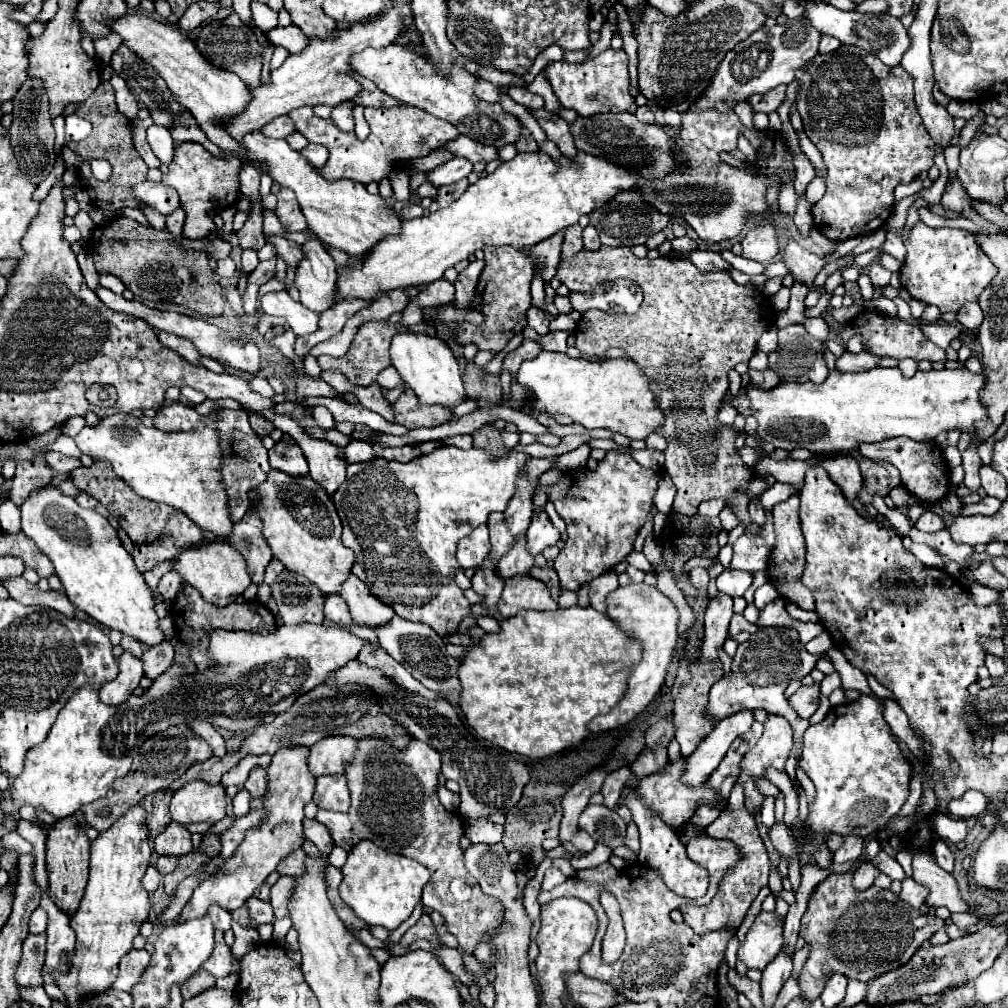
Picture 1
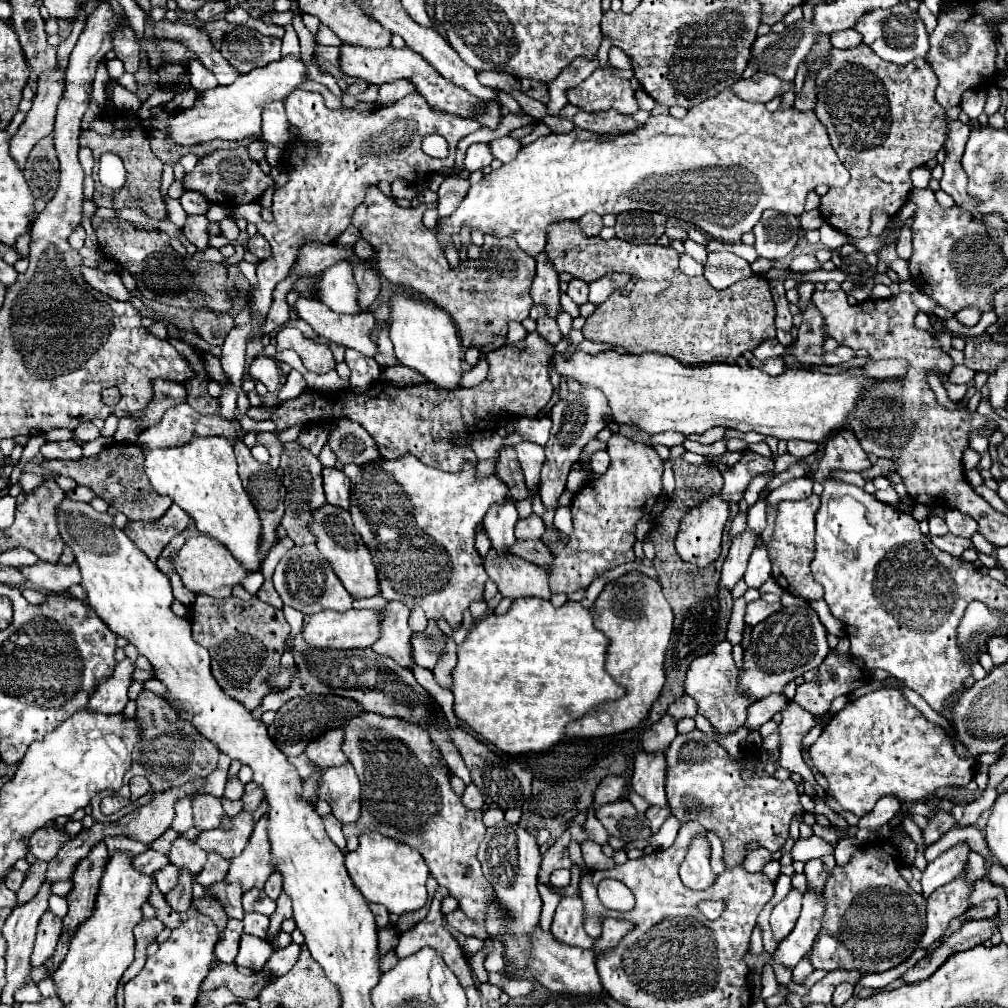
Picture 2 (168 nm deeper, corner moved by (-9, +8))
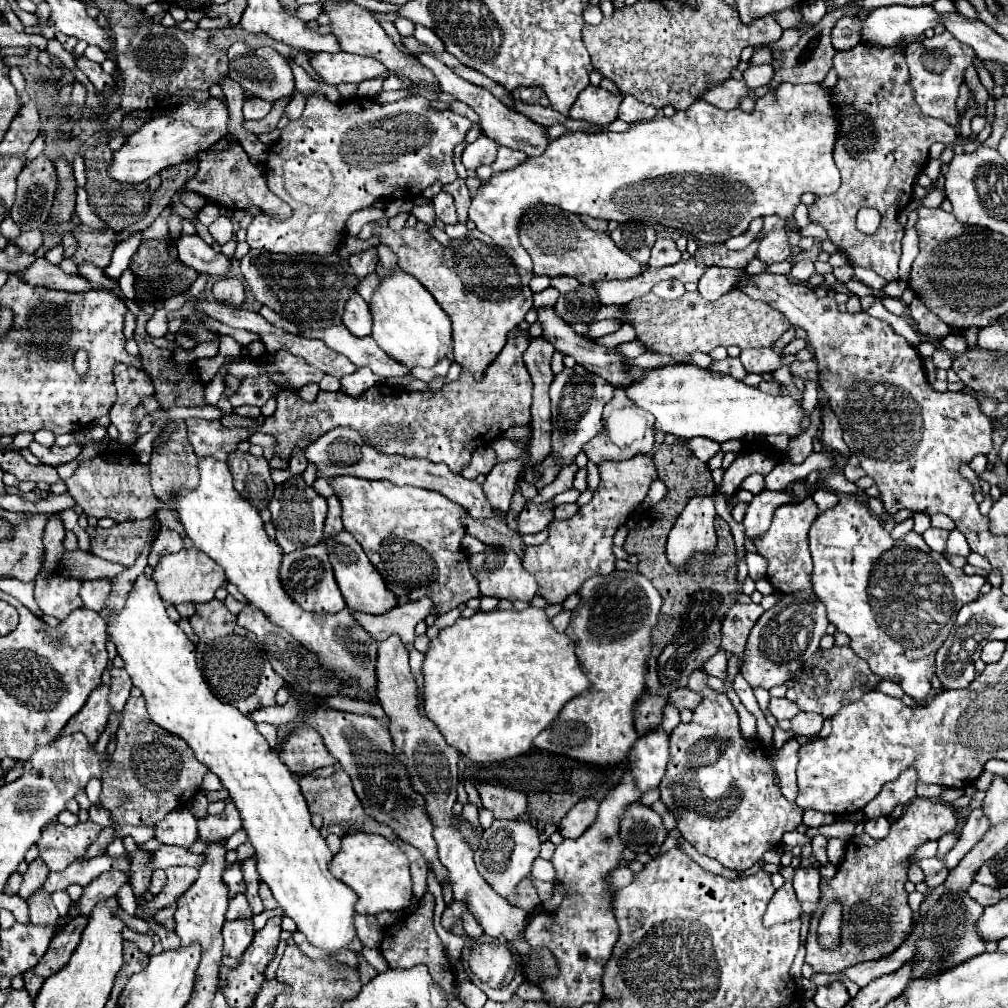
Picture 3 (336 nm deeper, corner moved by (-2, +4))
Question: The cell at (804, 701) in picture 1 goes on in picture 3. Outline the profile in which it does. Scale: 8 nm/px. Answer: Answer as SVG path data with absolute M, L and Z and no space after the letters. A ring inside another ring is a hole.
M837 647L831 649L817 649L811 655L811 661L805 661L799 667L799 673L793 677L793 689L797 691L797 705L801 711L813 711L823 715L825 719L833 717L843 705L857 701L867 691L873 691L881 683L869 669L869 665L853 653L851 647Z

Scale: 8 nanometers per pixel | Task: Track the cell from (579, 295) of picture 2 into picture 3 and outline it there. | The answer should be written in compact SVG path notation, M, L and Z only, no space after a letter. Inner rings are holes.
M555 277L551 279L551 287L555 287L559 293L569 293L579 287L579 281L575 281L575 277Z

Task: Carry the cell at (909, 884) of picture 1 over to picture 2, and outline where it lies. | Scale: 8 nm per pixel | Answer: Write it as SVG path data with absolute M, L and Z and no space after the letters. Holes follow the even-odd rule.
M960 843L952 849L948 849L946 853L942 853L932 863L928 863L928 867L922 871L922 879L920 879L922 895L930 897L932 891L954 881L964 871L964 861L966 861L968 851L970 851L968 845Z

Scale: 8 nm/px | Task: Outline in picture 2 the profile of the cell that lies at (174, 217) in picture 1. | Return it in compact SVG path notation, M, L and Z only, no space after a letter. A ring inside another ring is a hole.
M198 215L198 217L186 217L186 225L182 227L182 233L188 241L192 241L198 249L208 247L208 235L206 235L206 225L208 219L206 215Z

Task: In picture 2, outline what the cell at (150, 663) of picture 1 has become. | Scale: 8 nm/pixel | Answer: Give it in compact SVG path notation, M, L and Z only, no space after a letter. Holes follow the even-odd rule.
M138 657L136 659L136 673L132 675L136 681L148 681L154 677L154 669L150 665L150 661L146 661L146 657Z

